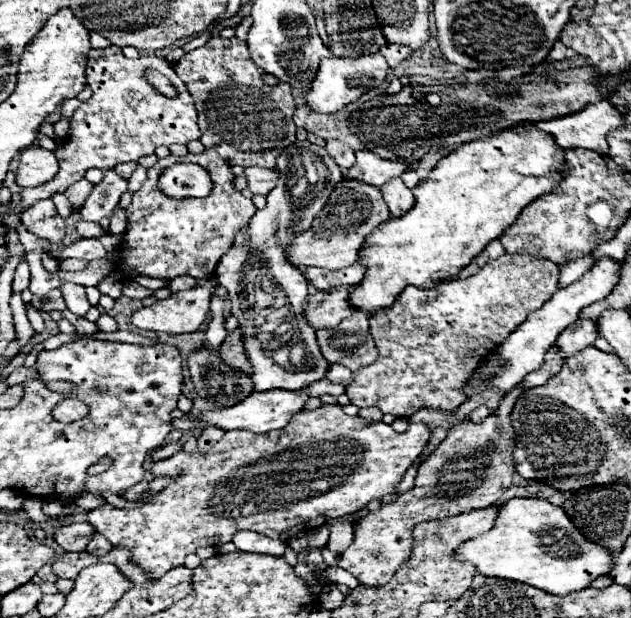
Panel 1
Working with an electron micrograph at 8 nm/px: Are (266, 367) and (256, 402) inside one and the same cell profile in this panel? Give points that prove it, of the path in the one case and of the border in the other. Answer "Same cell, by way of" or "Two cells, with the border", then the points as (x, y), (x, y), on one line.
Two cells, with the border (254, 390), (258, 392), (268, 391), (271, 389), (298, 391), (299, 389), (309, 386)

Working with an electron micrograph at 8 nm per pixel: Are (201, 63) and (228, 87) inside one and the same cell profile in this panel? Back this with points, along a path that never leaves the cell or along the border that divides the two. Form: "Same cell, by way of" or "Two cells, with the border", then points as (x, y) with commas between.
Same cell, by way of (200, 66)

